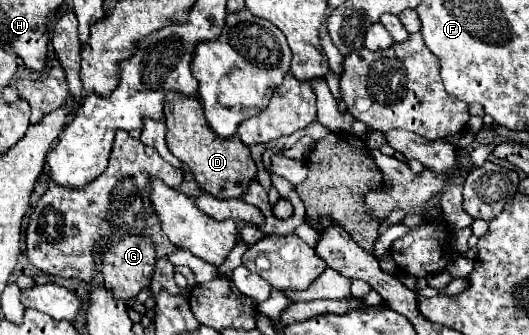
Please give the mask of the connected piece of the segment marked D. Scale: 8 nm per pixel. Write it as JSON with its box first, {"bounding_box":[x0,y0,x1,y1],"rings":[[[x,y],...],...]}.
{"bounding_box":[164,90,256,200],"rings":[[[174,90],[168,92],[164,96],[164,118],[168,128],[166,144],[170,152],[190,166],[194,180],[200,184],[200,188],[204,188],[204,192],[222,200],[240,198],[242,192],[246,192],[250,180],[256,176],[256,162],[252,160],[248,146],[238,136],[216,136],[208,128],[204,112],[200,112],[200,102],[194,96],[182,96]]]}

